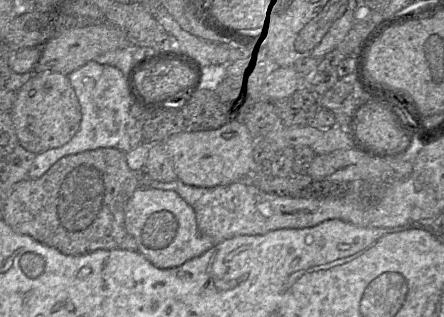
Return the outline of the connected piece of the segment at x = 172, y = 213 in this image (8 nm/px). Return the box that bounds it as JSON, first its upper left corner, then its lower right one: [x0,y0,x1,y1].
[124,187,216,269]

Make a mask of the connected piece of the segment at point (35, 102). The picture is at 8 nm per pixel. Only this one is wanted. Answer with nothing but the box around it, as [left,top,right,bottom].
[10,71,82,155]

